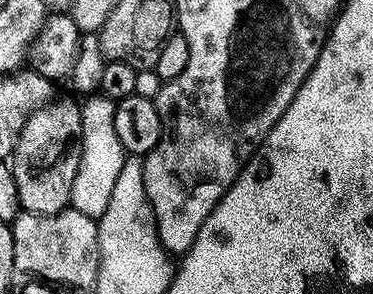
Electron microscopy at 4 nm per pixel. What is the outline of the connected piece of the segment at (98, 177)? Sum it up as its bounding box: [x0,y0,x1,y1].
[69,94,127,221]

